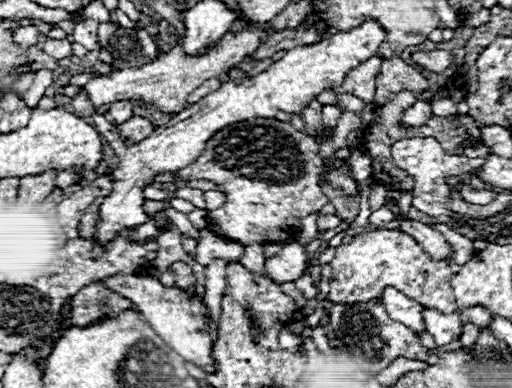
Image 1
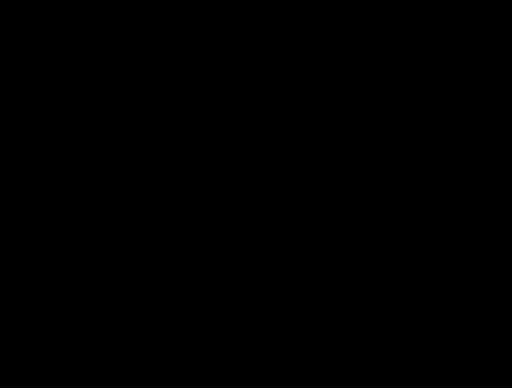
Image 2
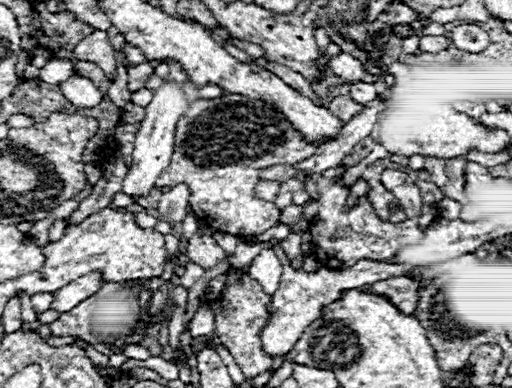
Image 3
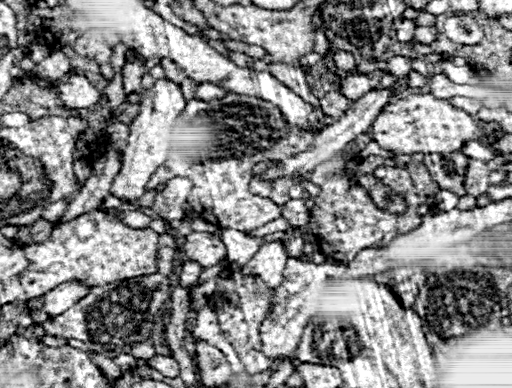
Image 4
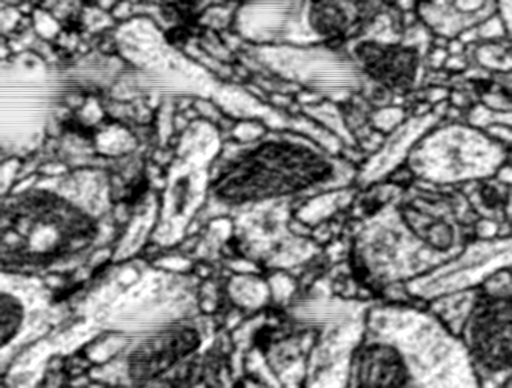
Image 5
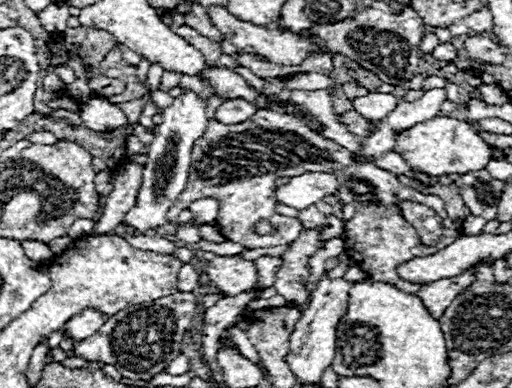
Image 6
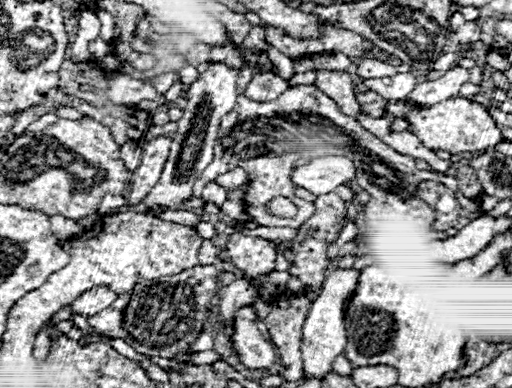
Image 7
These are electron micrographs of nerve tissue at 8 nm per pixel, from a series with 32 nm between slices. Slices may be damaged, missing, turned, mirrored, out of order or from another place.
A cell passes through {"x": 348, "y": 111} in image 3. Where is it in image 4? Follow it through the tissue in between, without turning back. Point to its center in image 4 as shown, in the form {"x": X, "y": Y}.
{"x": 333, "y": 104}

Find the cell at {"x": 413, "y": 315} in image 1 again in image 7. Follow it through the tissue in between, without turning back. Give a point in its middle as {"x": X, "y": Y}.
{"x": 93, "y": 302}

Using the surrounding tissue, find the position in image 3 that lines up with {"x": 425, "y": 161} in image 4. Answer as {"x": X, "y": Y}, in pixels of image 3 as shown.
{"x": 427, "y": 166}

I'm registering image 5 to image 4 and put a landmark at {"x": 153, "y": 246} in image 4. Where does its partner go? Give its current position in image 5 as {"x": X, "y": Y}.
{"x": 197, "y": 289}

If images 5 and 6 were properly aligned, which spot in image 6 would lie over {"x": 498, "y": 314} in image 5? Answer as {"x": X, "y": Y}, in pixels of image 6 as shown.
{"x": 477, "y": 304}

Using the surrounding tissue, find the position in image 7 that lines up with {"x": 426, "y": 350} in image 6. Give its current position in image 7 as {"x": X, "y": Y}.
{"x": 447, "y": 339}

